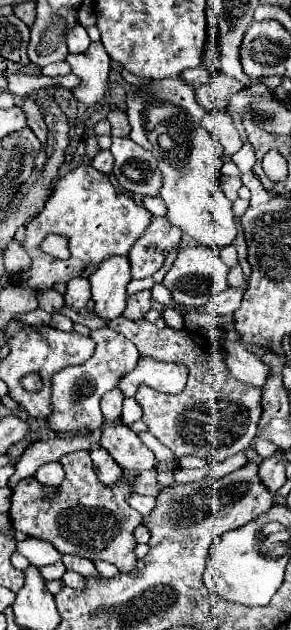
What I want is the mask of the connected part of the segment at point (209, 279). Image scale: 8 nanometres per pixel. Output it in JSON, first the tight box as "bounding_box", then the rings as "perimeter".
{"bounding_box":[163,245,229,307],"perimeter":[[[195,245],[195,247],[179,249],[177,259],[173,261],[171,269],[163,279],[163,285],[171,291],[173,301],[177,301],[179,305],[203,307],[205,301],[209,301],[209,297],[227,289],[227,273],[229,273],[229,267],[221,261],[219,251],[203,245]]]}

